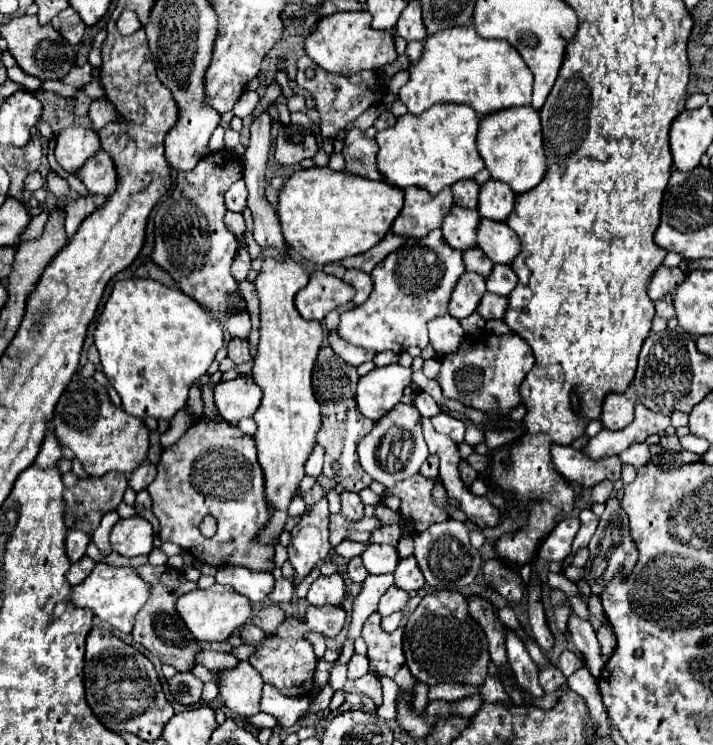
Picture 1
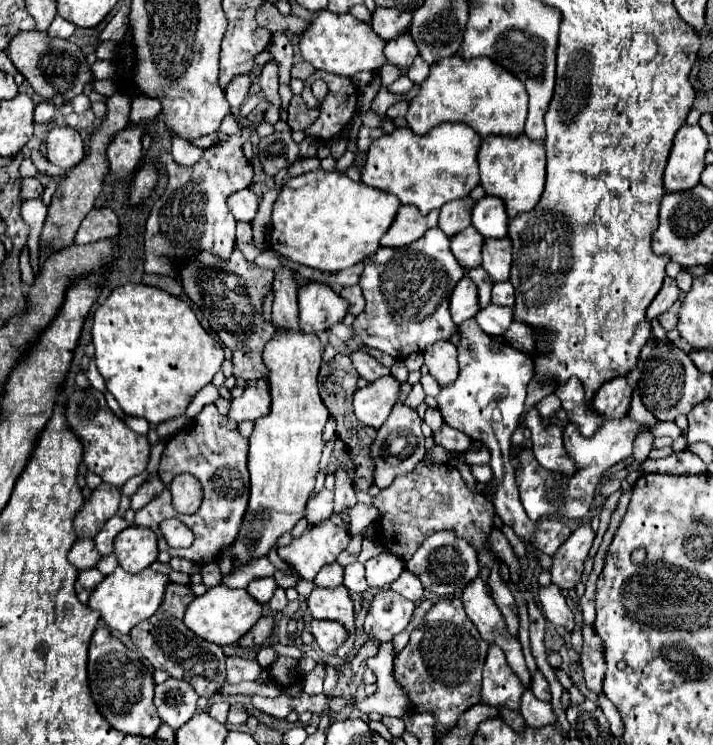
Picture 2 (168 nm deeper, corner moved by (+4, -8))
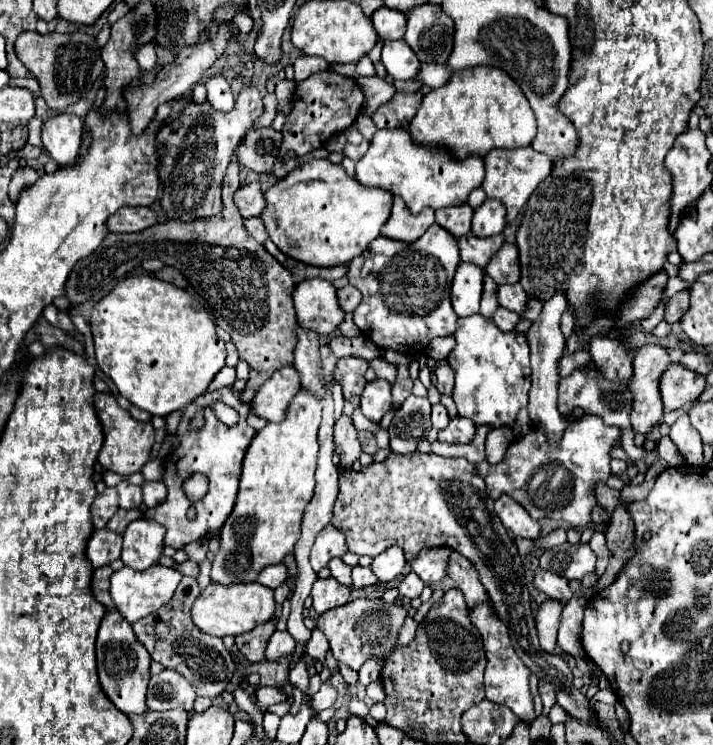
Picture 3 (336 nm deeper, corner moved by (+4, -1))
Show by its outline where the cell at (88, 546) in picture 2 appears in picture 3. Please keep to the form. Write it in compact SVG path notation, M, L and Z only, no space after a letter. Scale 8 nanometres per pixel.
M97 529L91 533L85 555L93 567L109 565L111 561L119 559L119 553L121 553L121 535L119 533L113 533L109 529Z

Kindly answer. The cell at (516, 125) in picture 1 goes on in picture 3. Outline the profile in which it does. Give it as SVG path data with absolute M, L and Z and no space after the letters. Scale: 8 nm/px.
M519 147L519 149L491 149L485 161L485 179L483 179L483 191L489 199L499 199L507 207L507 221L513 221L523 205L527 203L533 189L551 175L551 159L545 153L539 153L531 147Z

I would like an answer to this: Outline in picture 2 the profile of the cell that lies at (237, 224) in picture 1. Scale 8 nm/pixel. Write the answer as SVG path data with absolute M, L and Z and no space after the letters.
M239 222L237 224L237 244L251 244L253 242L253 228L249 222Z

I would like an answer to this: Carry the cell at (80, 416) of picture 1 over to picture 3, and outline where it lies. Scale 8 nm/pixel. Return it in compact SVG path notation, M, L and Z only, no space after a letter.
M109 393L95 395L95 411L97 411L97 417L99 417L99 421L103 425L103 433L105 433L105 441L103 441L103 447L97 457L101 467L107 471L113 471L117 475L123 475L123 477L141 471L141 467L149 461L149 453L155 443L155 431L153 431L151 423L135 421L129 415L129 411L121 409L117 405L115 397Z

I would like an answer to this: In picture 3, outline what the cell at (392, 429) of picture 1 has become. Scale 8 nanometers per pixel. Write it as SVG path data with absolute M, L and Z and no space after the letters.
M409 395L393 415L389 433L389 449L393 453L413 453L419 441L423 441L431 429L431 403L427 397Z

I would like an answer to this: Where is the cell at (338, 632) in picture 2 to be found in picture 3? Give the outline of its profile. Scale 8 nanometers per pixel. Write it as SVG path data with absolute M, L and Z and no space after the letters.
M355 599L339 609L331 609L317 619L317 629L327 637L330 651L337 661L349 665L351 669L359 669L367 655L387 657L397 641L397 633L401 623L405 621L407 611L399 605L385 605L379 599Z

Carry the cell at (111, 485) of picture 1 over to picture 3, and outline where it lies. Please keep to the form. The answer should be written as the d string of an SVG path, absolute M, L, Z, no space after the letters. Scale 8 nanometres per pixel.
M105 487L103 493L99 493L91 505L91 519L95 529L103 529L107 521L113 517L113 513L119 509L119 495L115 487Z

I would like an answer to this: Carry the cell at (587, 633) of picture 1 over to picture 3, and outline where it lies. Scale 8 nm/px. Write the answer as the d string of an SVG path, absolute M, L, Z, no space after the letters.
M537 569L535 587L539 591L543 591L549 599L555 599L555 601L559 601L563 605L573 597L573 591L571 591L569 583L563 581L563 577L559 577L555 573L549 573L545 569Z

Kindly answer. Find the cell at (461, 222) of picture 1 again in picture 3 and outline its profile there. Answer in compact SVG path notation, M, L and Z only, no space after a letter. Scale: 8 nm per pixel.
M465 233L463 237L457 239L459 243L459 253L461 261L471 261L479 267L485 267L491 259L491 255L503 245L505 237L501 235L491 235L491 237L475 237L473 233Z

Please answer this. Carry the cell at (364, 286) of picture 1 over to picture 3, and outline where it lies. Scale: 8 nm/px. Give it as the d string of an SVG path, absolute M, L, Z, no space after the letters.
M347 285L347 287L339 289L337 297L339 297L339 303L345 311L355 311L355 307L361 303L361 293L353 285Z

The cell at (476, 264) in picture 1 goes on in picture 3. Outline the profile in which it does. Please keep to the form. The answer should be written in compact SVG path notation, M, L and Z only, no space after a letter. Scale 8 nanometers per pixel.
M483 277L483 297L481 297L481 313L485 317L491 317L493 311L499 307L497 303L497 285L495 281L491 281L491 277Z

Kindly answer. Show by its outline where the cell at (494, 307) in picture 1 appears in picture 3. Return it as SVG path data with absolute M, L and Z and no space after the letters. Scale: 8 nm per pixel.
M497 307L497 311L493 313L491 319L493 319L493 323L495 323L499 329L503 329L503 331L513 331L515 325L517 325L517 321L519 321L519 315L517 315L517 313L511 313L511 311L503 309L503 307Z

